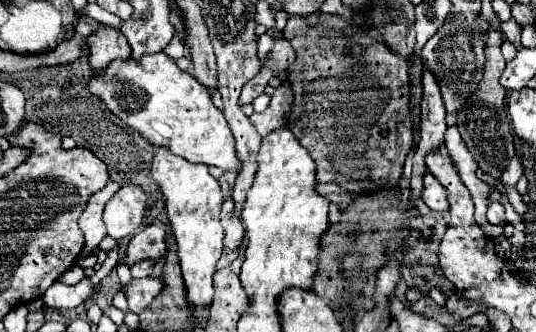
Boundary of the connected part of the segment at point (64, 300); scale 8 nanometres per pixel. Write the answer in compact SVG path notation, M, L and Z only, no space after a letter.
M83 278L75 286L65 286L61 282L55 282L43 294L43 302L45 302L45 306L55 306L59 310L67 310L67 308L81 306L91 296L93 296L93 284L89 278Z

